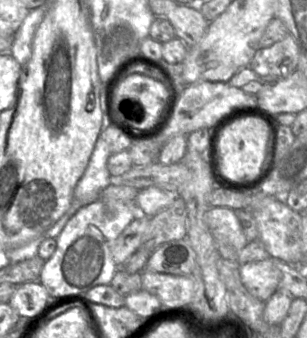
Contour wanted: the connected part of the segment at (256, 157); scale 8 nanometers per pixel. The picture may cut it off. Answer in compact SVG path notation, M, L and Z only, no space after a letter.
M244 117L225 127L218 142L219 164L222 174L230 180L252 179L260 174L265 161L270 130L266 122L257 117Z

